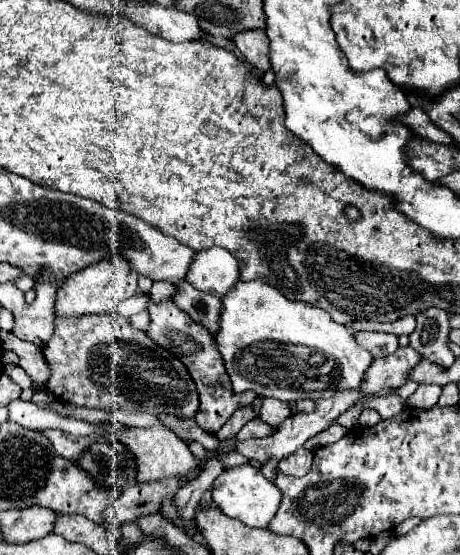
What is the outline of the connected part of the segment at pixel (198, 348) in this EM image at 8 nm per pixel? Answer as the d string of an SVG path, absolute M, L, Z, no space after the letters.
M163 302L163 304L149 304L149 312L151 312L151 324L149 324L149 336L153 338L155 344L163 346L165 350L173 352L189 370L191 378L195 382L201 382L205 392L199 394L201 406L199 412L195 416L197 424L207 430L207 432L217 432L227 418L231 418L231 414L237 408L245 408L251 406L251 402L257 398L257 394L253 392L241 392L235 394L229 382L229 374L225 374L225 362L221 362L221 352L217 350L217 342L213 342L213 334L209 334L207 328L199 326L197 322L193 322L183 310L179 310L173 302Z

